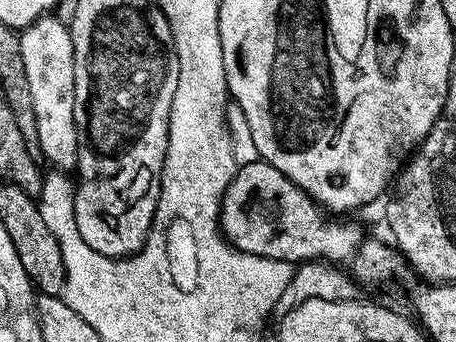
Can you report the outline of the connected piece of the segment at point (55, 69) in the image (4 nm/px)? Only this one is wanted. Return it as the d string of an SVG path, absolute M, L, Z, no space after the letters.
M46 16L35 20L20 31L21 51L23 52L23 68L27 68L27 84L31 84L31 104L35 108L35 128L41 149L40 157L46 158L53 166L61 170L72 171L77 165L77 108L79 84L75 80L75 56L73 41L66 23L55 16Z

